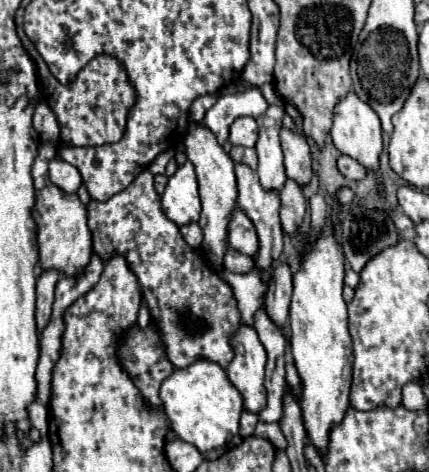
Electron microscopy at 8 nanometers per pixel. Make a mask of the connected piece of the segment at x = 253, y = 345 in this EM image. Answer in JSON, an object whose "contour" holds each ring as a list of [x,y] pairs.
{"contour":[[[240,323],[240,329],[232,335],[230,345],[234,349],[234,359],[226,367],[226,375],[244,397],[244,407],[252,413],[260,413],[266,407],[264,345],[260,343],[256,329],[244,323]]]}

